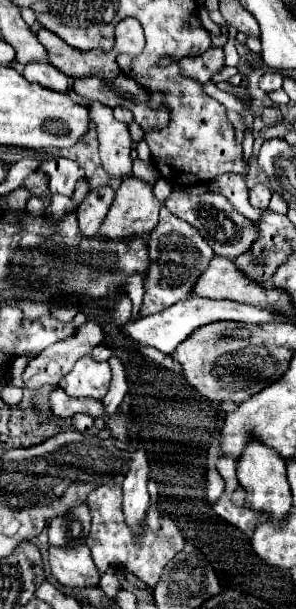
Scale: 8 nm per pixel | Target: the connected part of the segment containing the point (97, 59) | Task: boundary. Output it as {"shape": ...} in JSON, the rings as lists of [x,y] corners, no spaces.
{"shape":[[[39,29],[37,37],[49,53],[49,63],[73,79],[87,77],[87,75],[95,75],[101,79],[115,79],[121,73],[115,61],[117,55],[113,51],[109,53],[99,49],[79,51],[69,47],[65,41],[61,41],[55,33],[47,29]]]}

